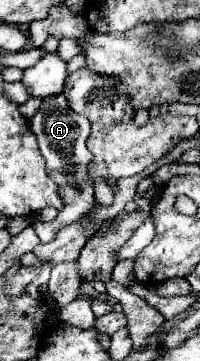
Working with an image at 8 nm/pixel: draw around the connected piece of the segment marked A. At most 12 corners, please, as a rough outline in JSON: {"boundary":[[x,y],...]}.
{"boundary":[[66,96],[42,100],[30,118],[48,172],[66,204],[34,222],[40,242],[94,206],[84,182],[92,160],[88,118]]}

